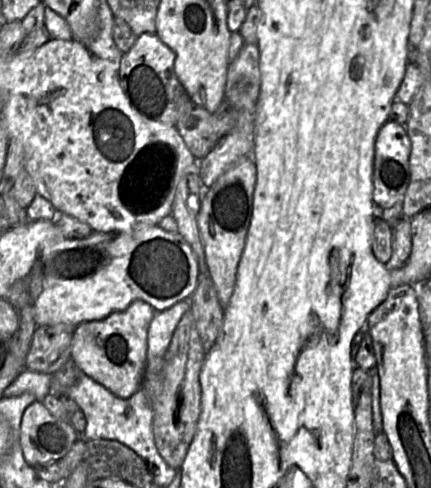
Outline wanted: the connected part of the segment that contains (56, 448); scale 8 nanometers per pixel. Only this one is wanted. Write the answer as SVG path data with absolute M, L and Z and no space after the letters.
M35 400L23 413L19 442L27 464L36 467L64 457L78 434L70 421L54 417Z

